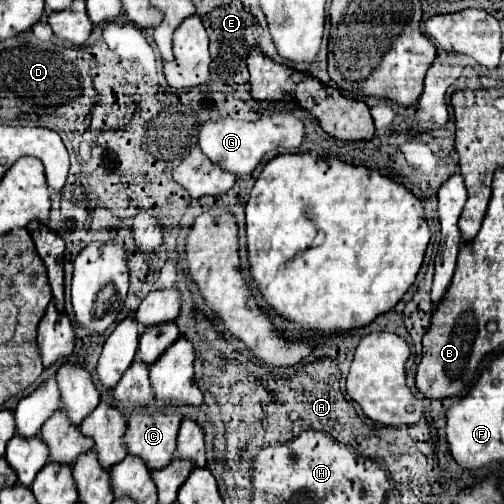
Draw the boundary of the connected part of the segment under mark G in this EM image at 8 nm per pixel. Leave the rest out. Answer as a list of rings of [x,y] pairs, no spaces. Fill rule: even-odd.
[[[272,114],[262,116],[256,122],[244,122],[234,118],[220,118],[220,120],[208,120],[200,128],[200,148],[202,152],[212,160],[224,166],[224,170],[246,176],[252,174],[254,168],[262,162],[264,154],[270,150],[282,150],[282,152],[296,152],[304,138],[304,124],[294,114]]]

